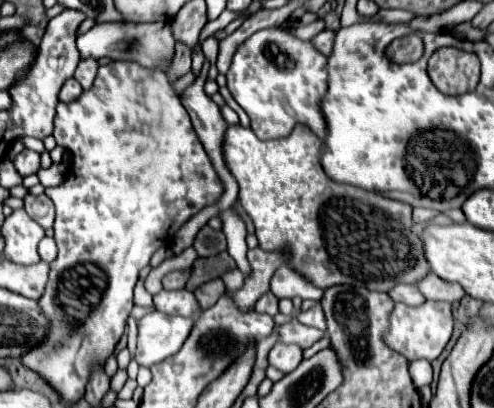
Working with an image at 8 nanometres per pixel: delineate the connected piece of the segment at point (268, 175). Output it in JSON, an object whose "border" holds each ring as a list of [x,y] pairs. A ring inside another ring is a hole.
{"border":[[[239,123],[227,127],[223,137],[225,165],[239,185],[239,203],[255,225],[259,247],[265,251],[289,247],[291,267],[307,275],[321,289],[345,283],[369,287],[371,291],[387,291],[391,283],[415,283],[419,275],[427,275],[429,267],[423,259],[423,243],[409,231],[411,207],[381,193],[329,179],[321,167],[321,147],[323,143],[307,125],[295,125],[287,137],[269,141],[259,141],[251,127]]]}

